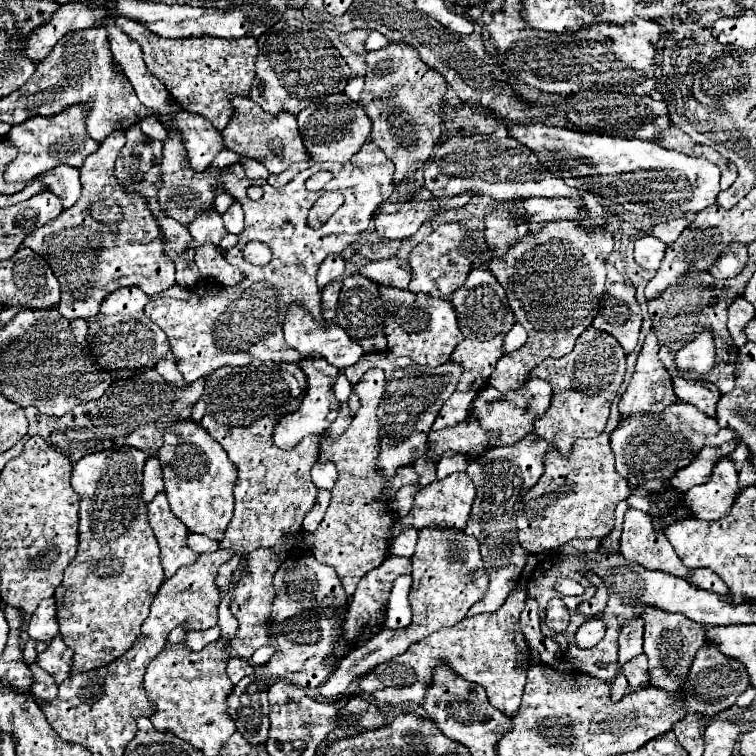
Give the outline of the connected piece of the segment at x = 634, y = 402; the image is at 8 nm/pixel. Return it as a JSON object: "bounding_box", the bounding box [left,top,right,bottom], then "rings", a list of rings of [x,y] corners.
{"bounding_box":[618,331,678,417],"rings":[[[650,331],[644,339],[644,345],[640,349],[640,355],[638,355],[638,361],[636,361],[636,369],[632,373],[632,379],[628,383],[628,389],[626,393],[622,395],[618,407],[620,407],[620,417],[630,417],[632,413],[650,413],[650,415],[656,415],[656,413],[662,413],[668,405],[676,403],[678,397],[674,395],[674,389],[672,389],[672,377],[670,373],[666,371],[666,367],[662,365],[662,361],[658,359],[658,339],[656,335]]]}

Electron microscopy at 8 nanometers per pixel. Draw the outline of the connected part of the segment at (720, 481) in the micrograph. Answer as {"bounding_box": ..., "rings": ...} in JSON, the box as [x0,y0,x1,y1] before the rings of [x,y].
{"bounding_box":[684,459,738,519],"rings":[[[730,459],[718,461],[706,485],[696,485],[684,493],[686,503],[698,519],[722,519],[738,495],[738,471]]]}

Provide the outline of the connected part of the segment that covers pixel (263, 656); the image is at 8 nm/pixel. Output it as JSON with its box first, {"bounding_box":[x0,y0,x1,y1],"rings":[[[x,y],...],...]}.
{"bounding_box":[252,645,274,665],"rings":[[[270,645],[260,647],[260,649],[256,649],[254,655],[252,655],[252,663],[254,663],[254,665],[266,665],[266,661],[270,661],[272,655],[274,655],[274,649],[272,649]]]}

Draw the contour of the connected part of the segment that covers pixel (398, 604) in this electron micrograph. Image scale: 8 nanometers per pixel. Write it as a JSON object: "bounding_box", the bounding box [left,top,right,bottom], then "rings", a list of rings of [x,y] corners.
{"bounding_box":[384,575,412,629],"rings":[[[402,575],[402,577],[398,577],[394,581],[392,593],[390,593],[386,621],[384,621],[384,625],[388,629],[404,629],[412,621],[412,613],[410,613],[410,605],[408,605],[410,583],[412,583],[412,577],[410,575]]]}

